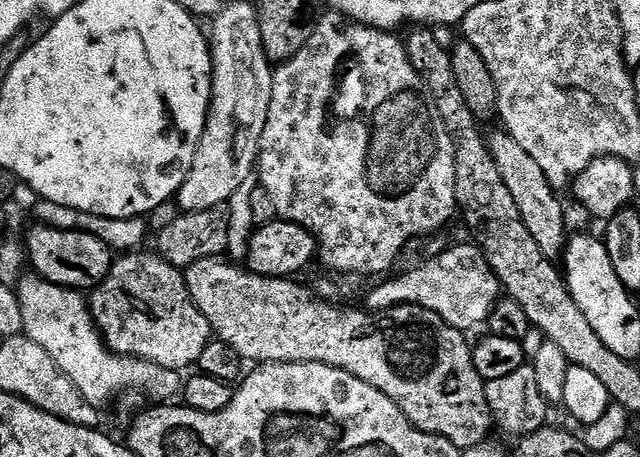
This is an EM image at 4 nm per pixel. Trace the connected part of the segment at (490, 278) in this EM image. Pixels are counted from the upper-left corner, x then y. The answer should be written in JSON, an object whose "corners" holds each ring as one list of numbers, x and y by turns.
{"corners":[[469,243,454,246,438,258,380,285,371,292,367,307,385,312,396,304,414,304,440,314,454,329,470,332,478,324,483,325,499,300,502,287,481,249]]}

